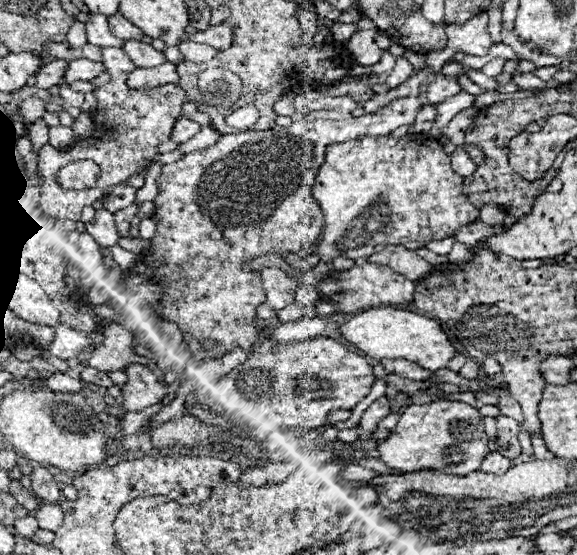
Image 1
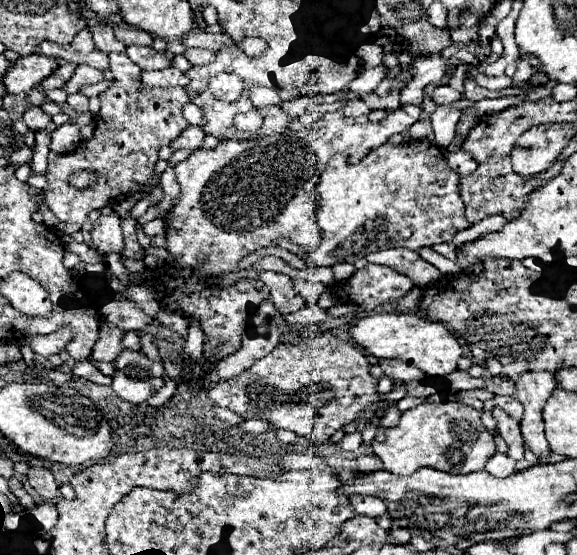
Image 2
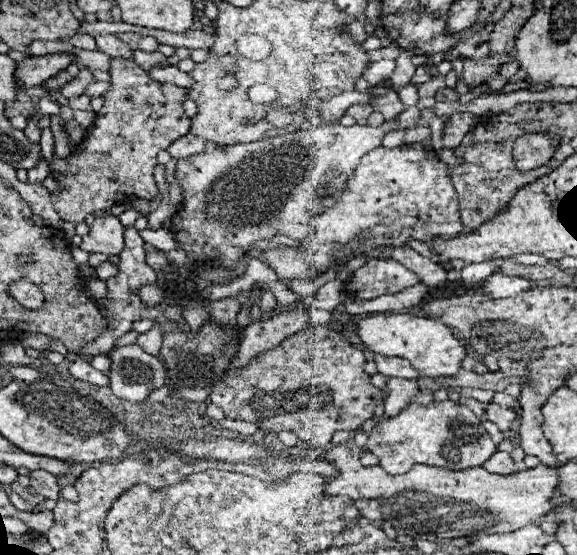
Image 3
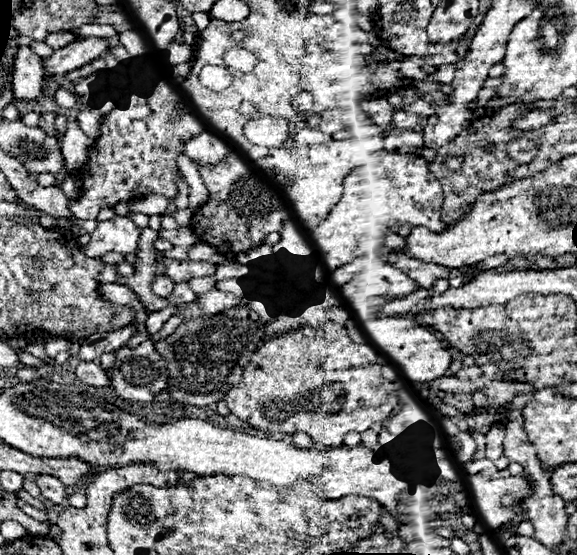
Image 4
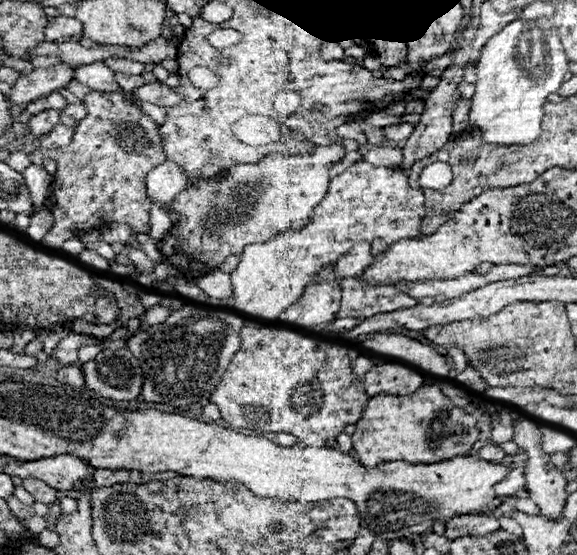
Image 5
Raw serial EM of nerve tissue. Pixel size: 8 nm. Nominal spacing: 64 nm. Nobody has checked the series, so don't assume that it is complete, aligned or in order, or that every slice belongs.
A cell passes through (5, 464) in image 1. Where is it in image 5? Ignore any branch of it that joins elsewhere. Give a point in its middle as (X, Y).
(0, 484)

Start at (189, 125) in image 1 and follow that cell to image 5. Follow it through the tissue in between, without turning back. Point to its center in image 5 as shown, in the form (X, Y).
(166, 182)

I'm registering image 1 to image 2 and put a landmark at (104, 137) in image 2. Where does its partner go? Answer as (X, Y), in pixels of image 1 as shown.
(100, 133)

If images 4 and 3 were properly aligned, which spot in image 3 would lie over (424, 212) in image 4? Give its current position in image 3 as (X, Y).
(434, 211)

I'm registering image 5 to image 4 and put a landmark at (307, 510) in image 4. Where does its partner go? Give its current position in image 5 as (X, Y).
(289, 511)

